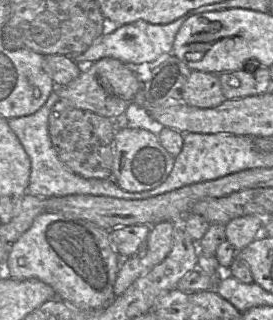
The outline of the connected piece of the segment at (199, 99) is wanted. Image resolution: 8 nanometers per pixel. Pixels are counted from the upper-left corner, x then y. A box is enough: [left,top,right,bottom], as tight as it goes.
[182,71,225,108]

